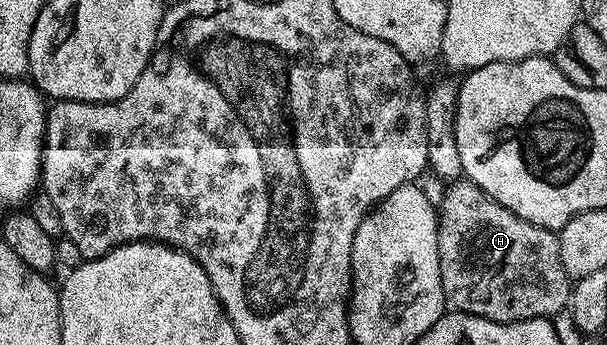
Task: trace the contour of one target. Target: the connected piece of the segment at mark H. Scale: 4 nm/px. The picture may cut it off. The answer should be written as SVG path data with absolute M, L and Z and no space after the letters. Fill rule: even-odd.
M460 178L450 182L444 188L445 195L439 204L437 213L437 244L439 245L439 273L441 274L441 288L445 294L445 302L454 311L462 311L475 317L490 319L496 323L518 323L528 319L547 319L564 312L569 301L571 280L563 269L563 261L559 261L559 241L557 235L552 231L536 227L520 219L519 216L511 213L503 205L499 205L487 197L470 179Z

